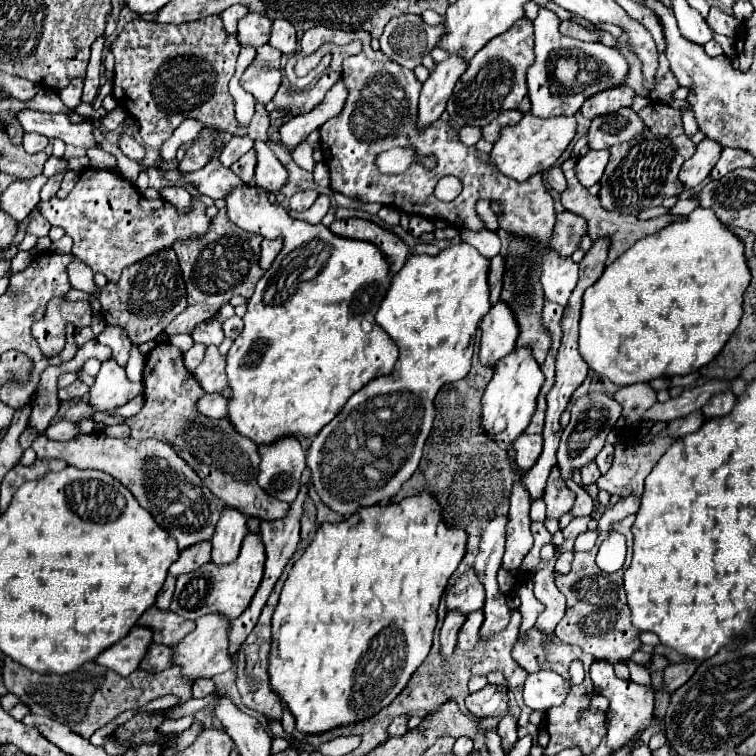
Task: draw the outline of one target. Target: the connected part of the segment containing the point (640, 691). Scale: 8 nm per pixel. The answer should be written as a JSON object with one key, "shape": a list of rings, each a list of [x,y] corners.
{"shape":[[[595,660],[591,664],[591,670],[589,670],[589,676],[593,680],[595,690],[599,694],[603,694],[605,698],[609,698],[611,706],[607,710],[607,748],[611,752],[623,748],[637,732],[643,732],[647,728],[651,728],[653,724],[657,724],[660,721],[659,718],[653,714],[653,688],[651,686],[639,686],[631,680],[621,680],[615,676],[613,672],[613,666],[609,662],[603,662],[603,660]]]}

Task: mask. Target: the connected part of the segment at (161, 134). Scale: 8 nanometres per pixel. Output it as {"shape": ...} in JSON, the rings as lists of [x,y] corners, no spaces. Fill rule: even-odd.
{"shape":[[[219,16],[207,18],[217,20],[211,20],[209,26],[201,24],[199,30],[195,30],[193,22],[177,26],[133,18],[111,44],[111,52],[115,54],[113,98],[141,126],[139,134],[145,148],[159,152],[185,118],[197,118],[217,130],[231,130],[235,136],[247,132],[235,122],[233,100],[227,92],[241,44],[235,36],[223,32]],[[215,60],[217,64],[207,64]]]}

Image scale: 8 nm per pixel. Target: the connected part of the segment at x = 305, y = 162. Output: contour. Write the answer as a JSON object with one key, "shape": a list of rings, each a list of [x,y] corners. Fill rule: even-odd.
{"shape":[[[317,134],[307,136],[307,140],[305,140],[303,144],[299,144],[299,146],[293,150],[291,158],[293,158],[301,168],[305,168],[305,170],[313,170],[315,160],[311,158],[311,154],[313,154],[313,148],[315,148],[317,144],[319,144],[319,136],[317,136]]]}

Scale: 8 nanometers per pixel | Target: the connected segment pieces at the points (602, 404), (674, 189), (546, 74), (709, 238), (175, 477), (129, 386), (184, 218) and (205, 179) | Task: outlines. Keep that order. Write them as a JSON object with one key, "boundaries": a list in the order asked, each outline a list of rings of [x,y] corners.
{"boundaries":[[[[589,392],[587,396],[573,402],[569,406],[569,410],[571,410],[571,422],[569,422],[569,426],[563,428],[561,444],[557,450],[557,464],[561,468],[563,480],[571,480],[575,470],[581,470],[583,466],[587,466],[589,462],[593,462],[597,458],[597,454],[601,452],[601,448],[605,444],[607,434],[613,428],[611,424],[617,422],[621,416],[621,406],[605,392]]],[[[649,102],[639,116],[651,130],[633,142],[611,148],[609,164],[599,182],[599,200],[603,208],[619,214],[639,214],[647,208],[661,206],[661,202],[669,196],[679,196],[685,190],[683,182],[679,180],[679,168],[695,152],[695,144],[691,144],[683,132],[681,108],[665,102]]],[[[541,8],[535,26],[535,62],[527,70],[527,86],[531,100],[531,114],[539,118],[573,116],[585,98],[605,88],[617,86],[627,74],[627,60],[615,50],[601,42],[583,42],[559,32],[559,18]]],[[[697,206],[687,222],[669,224],[661,232],[637,240],[585,290],[579,322],[579,354],[583,354],[593,372],[609,378],[619,388],[697,372],[721,352],[739,326],[743,292],[749,280],[739,238],[717,220],[711,208]]],[[[103,432],[79,434],[67,442],[53,442],[45,434],[39,434],[33,440],[33,450],[37,452],[37,458],[65,460],[67,464],[81,470],[101,470],[117,478],[131,490],[131,494],[153,516],[153,520],[171,532],[179,550],[201,540],[209,540],[213,536],[219,514],[225,508],[225,504],[207,486],[201,484],[201,478],[195,474],[195,470],[189,468],[189,464],[185,464],[185,460],[181,460],[167,442],[153,438],[143,442],[133,438],[117,440],[105,436]]],[[[109,358],[101,362],[101,370],[89,392],[89,404],[95,410],[103,412],[127,404],[141,392],[143,392],[143,384],[131,382],[125,374],[125,368],[115,364],[115,358]]],[[[91,166],[79,172],[79,180],[65,200],[51,198],[41,202],[39,208],[51,226],[61,226],[65,234],[73,238],[73,254],[93,272],[103,272],[109,282],[119,280],[123,268],[161,252],[163,248],[173,248],[175,240],[205,236],[211,226],[211,218],[205,214],[207,206],[201,202],[199,194],[191,198],[191,208],[181,212],[169,200],[147,200],[115,170]]],[[[217,158],[209,160],[207,166],[191,174],[181,174],[177,170],[171,170],[167,172],[167,180],[171,180],[171,184],[175,180],[183,180],[185,184],[195,186],[199,194],[209,196],[213,200],[227,198],[227,192],[231,192],[231,188],[249,188],[247,182],[239,180],[239,176],[235,176],[229,168],[225,168]]]]}

